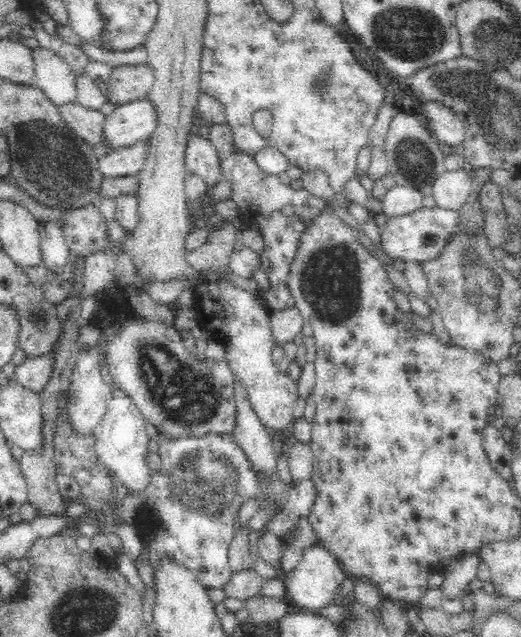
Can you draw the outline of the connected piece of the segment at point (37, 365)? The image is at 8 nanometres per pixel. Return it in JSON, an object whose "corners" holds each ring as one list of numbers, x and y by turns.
{"corners":[[55,352,43,355,27,356,24,361,16,366,16,378,29,389,39,394,52,376,56,357]]}

